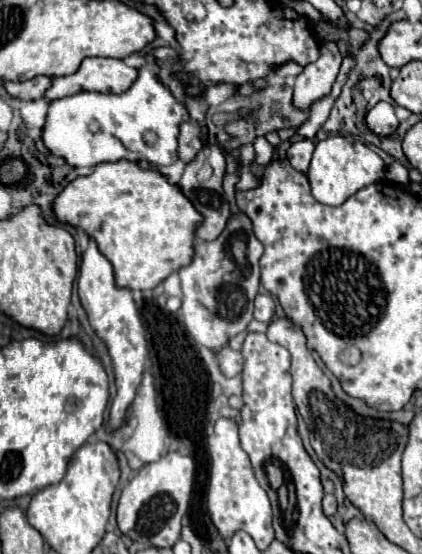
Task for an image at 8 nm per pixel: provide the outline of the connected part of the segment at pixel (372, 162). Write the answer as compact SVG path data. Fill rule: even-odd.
M330 135L328 139L316 143L306 175L316 201L324 205L342 205L350 195L354 195L362 187L384 179L384 161L370 147L366 147L354 137Z

